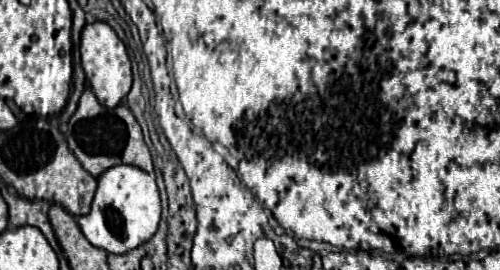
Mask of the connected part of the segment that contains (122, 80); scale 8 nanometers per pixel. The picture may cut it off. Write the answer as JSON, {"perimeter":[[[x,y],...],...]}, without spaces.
{"perimeter":[[[96,21],[84,27],[80,53],[82,53],[82,67],[86,71],[86,79],[90,83],[90,89],[94,89],[98,101],[102,101],[102,105],[106,105],[108,109],[118,107],[132,87],[132,69],[124,43],[118,39],[118,35],[108,23]]]}

